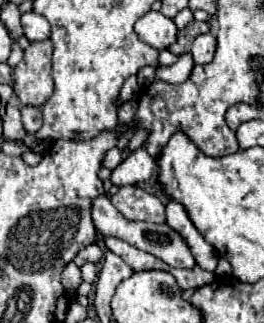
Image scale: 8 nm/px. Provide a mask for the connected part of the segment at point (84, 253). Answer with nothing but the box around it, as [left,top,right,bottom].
[75,244,101,266]

